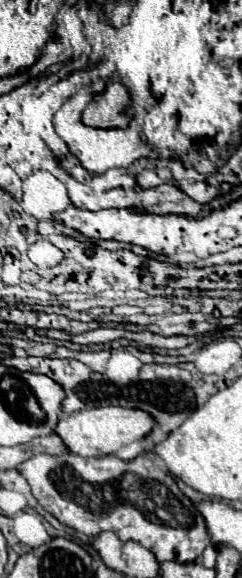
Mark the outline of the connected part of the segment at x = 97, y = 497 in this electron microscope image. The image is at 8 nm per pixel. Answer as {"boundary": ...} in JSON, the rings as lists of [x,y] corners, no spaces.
{"boundary":[[[37,454],[19,466],[21,476],[29,482],[35,500],[51,512],[59,522],[83,532],[87,536],[95,536],[97,532],[111,530],[121,540],[133,540],[145,546],[155,554],[159,562],[193,562],[201,556],[207,544],[211,544],[209,534],[205,532],[203,516],[195,510],[193,502],[181,494],[175,480],[169,476],[165,468],[155,464],[155,458],[149,454],[141,454],[129,462],[117,456],[99,456],[99,458],[81,458],[77,454]]]}

